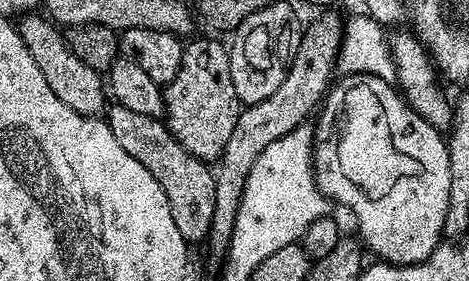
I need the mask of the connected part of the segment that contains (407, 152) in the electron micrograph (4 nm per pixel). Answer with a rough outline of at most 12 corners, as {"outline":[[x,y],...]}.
{"outline":[[380,76],[317,112],[328,201],[389,264],[444,239],[444,133]]}

